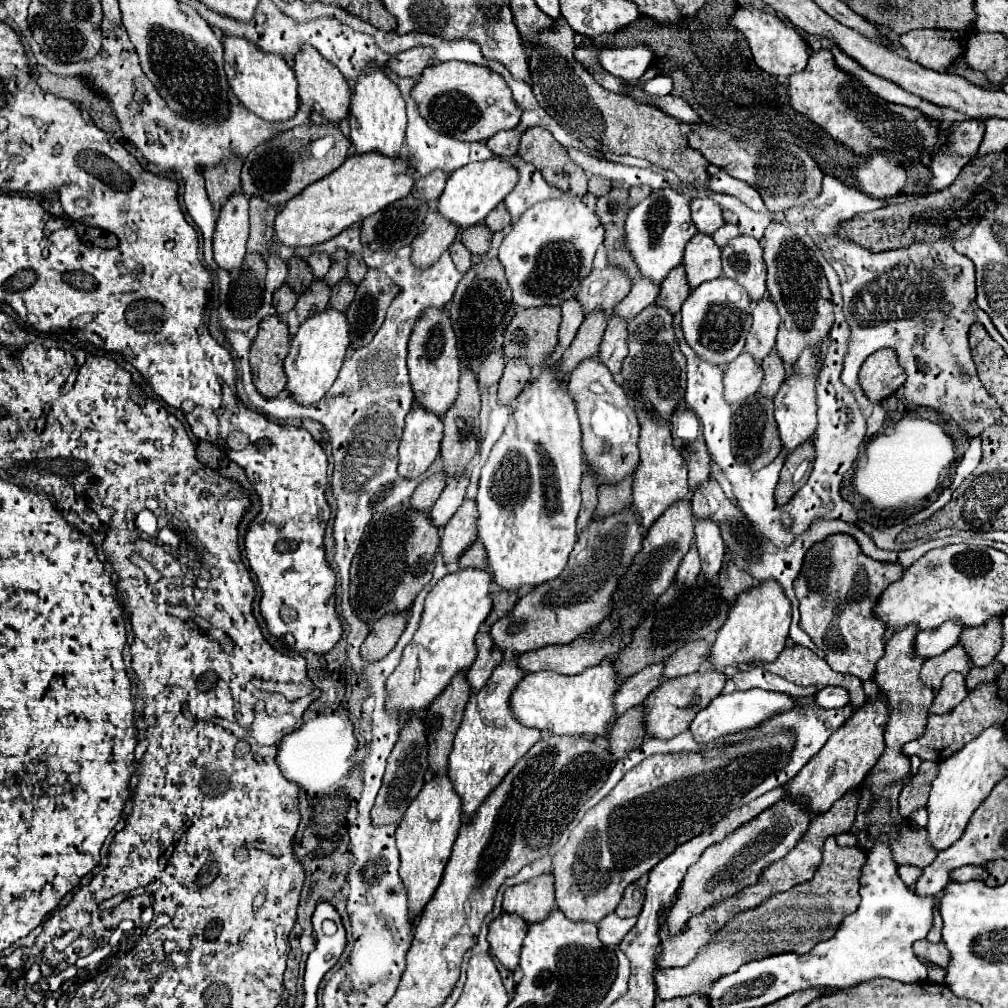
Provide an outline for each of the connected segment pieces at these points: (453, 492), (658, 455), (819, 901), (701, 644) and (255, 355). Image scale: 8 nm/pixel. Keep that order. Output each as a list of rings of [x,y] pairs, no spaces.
[[[468,476],[460,478],[460,482],[448,482],[446,484],[446,488],[440,494],[440,498],[436,500],[436,504],[432,506],[432,510],[428,512],[428,518],[430,518],[432,526],[444,528],[444,524],[454,516],[454,512],[464,502],[466,486],[468,486]]]
[[[638,410],[638,420],[642,426],[640,432],[640,466],[634,474],[632,484],[632,504],[638,514],[638,524],[642,532],[648,532],[650,526],[664,514],[666,508],[672,504],[684,500],[690,492],[688,488],[688,470],[684,466],[684,460],[680,458],[680,452],[672,446],[672,436],[668,422],[652,422],[644,410]]]
[[[834,836],[824,842],[824,858],[812,880],[794,886],[792,890],[780,892],[754,910],[740,912],[734,920],[728,920],[724,930],[712,938],[712,942],[684,968],[656,970],[658,998],[670,1000],[676,996],[690,996],[696,992],[710,990],[712,982],[736,972],[740,966],[752,960],[762,960],[772,954],[796,952],[804,954],[822,940],[836,934],[842,920],[856,912],[860,906],[860,874],[866,864],[866,854],[856,848],[844,848],[836,844]]]
[[[696,640],[676,650],[664,664],[662,680],[672,680],[696,672],[700,664],[708,658],[708,646],[710,646],[708,640]]]
[[[270,316],[260,322],[250,348],[250,368],[256,390],[264,398],[276,398],[286,388],[282,362],[288,354],[290,334],[282,318]]]

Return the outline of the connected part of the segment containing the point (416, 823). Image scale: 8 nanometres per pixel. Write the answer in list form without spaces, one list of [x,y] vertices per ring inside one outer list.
[[[434,776],[424,784],[416,800],[412,800],[396,830],[396,846],[400,850],[400,878],[408,894],[408,914],[412,922],[430,902],[442,880],[442,872],[450,858],[450,850],[458,836],[460,824],[460,798],[456,796],[452,782],[448,780],[448,776]]]

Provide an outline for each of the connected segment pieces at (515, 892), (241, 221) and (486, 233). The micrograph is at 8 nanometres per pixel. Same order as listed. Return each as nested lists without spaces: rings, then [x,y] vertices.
[[[542,874],[504,892],[504,910],[510,914],[518,914],[530,924],[542,922],[554,910],[554,906],[556,902],[552,874]]]
[[[234,194],[220,210],[214,232],[214,260],[222,270],[234,272],[242,266],[248,240],[248,198]]]
[[[480,222],[478,226],[472,226],[468,230],[460,232],[460,242],[474,254],[474,256],[484,256],[490,248],[492,242],[492,232]]]

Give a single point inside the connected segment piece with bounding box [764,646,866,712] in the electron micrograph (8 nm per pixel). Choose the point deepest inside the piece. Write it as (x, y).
(801, 666)

